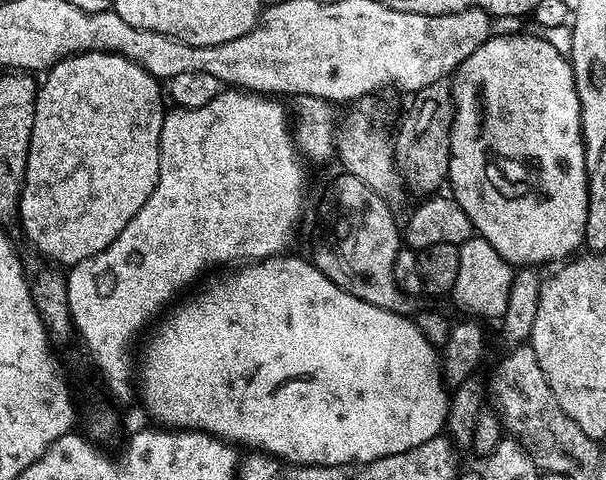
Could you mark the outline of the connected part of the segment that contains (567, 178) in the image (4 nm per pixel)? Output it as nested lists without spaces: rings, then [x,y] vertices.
[[[506,34],[503,38],[487,38],[468,60],[464,60],[452,75],[452,93],[454,95],[454,123],[450,129],[450,172],[448,186],[451,186],[455,202],[468,212],[468,220],[473,224],[477,237],[488,240],[505,262],[514,268],[538,268],[541,262],[566,260],[575,253],[577,246],[584,242],[584,220],[588,220],[588,184],[586,175],[586,153],[580,128],[580,100],[576,96],[574,73],[570,59],[561,50],[557,50],[541,36],[533,38],[530,34]]]

